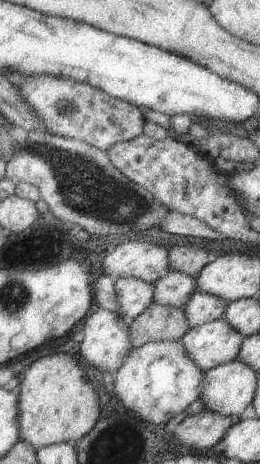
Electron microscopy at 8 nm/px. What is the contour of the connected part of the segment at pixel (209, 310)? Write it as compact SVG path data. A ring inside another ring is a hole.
M196 291L182 309L189 327L193 328L222 318L227 305L228 302L222 298Z

